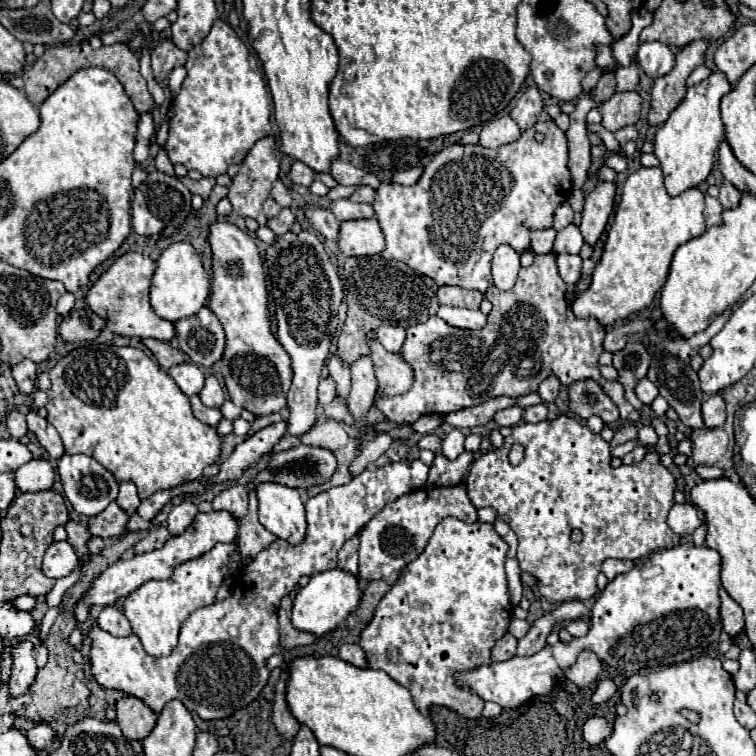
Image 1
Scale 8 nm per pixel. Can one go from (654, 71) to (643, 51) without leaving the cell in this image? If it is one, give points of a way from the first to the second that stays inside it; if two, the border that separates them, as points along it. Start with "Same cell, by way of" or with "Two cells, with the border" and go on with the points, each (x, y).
Same cell, by way of (653, 51)

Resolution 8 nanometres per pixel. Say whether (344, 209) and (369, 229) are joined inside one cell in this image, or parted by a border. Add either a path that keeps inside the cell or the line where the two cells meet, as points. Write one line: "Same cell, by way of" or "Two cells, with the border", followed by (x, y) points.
Two cells, with the border (341, 223), (348, 220), (361, 220), (370, 218), (376, 219)

